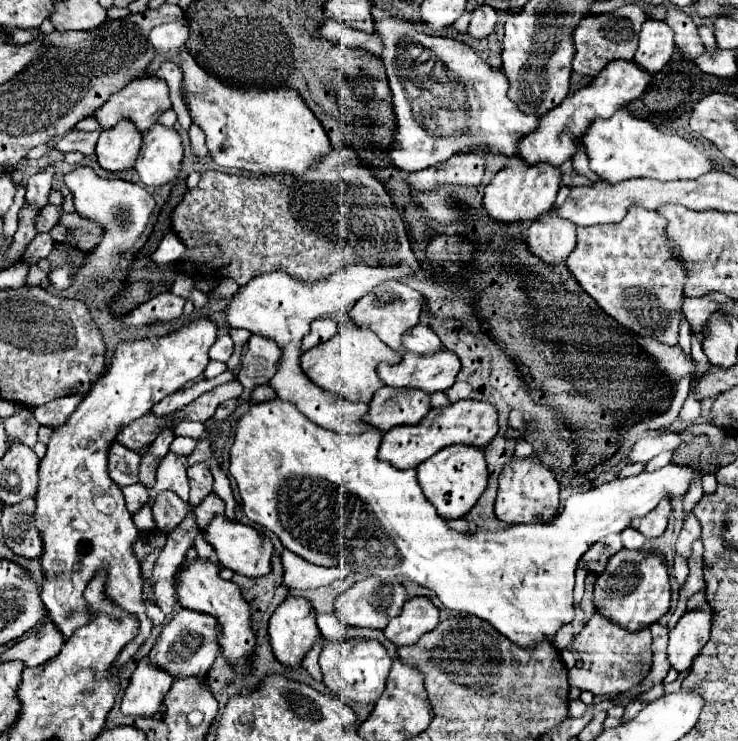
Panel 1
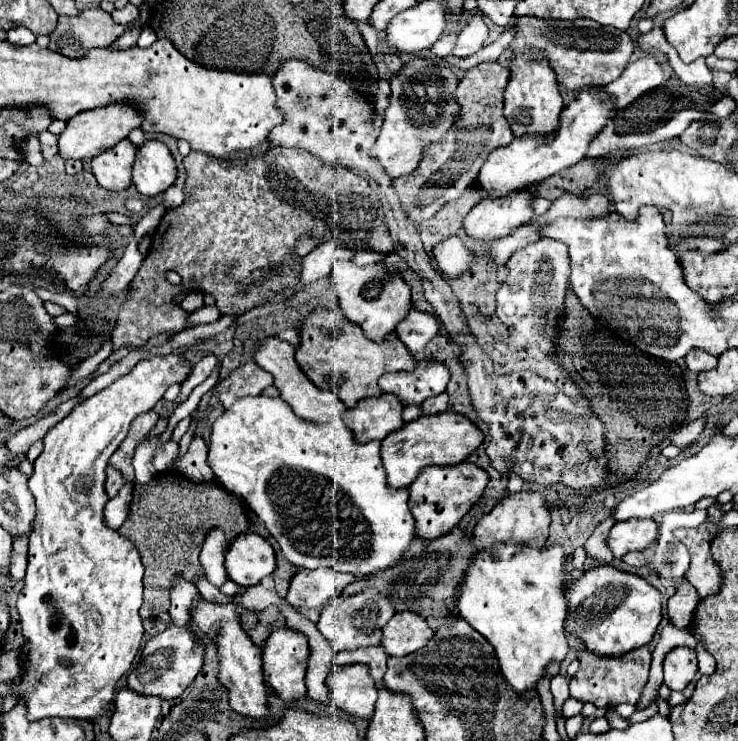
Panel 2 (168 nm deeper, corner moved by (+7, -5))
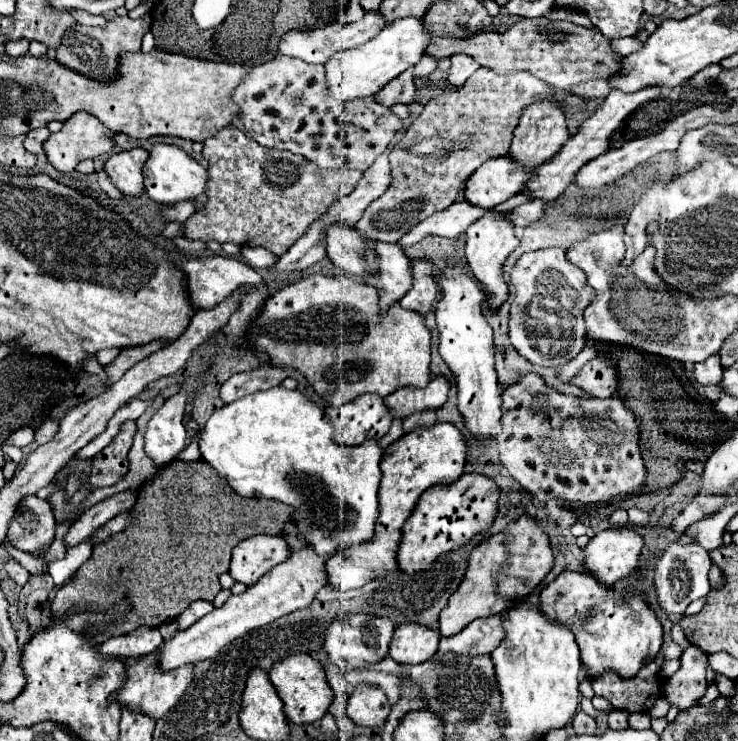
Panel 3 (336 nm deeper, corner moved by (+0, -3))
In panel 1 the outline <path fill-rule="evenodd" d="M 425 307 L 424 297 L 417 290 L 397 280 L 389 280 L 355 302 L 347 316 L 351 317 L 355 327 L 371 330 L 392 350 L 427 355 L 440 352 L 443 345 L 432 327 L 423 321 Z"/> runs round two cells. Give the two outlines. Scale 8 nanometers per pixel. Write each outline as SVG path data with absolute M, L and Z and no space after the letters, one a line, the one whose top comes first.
M389 280L355 302L347 316L351 317L355 327L371 330L392 350L403 351L403 337L415 324L423 322L425 307L424 297L417 290L397 280Z
M426 322L415 324L414 328L403 337L403 351L415 352L415 354L434 354L443 349L442 341L434 333L432 327Z

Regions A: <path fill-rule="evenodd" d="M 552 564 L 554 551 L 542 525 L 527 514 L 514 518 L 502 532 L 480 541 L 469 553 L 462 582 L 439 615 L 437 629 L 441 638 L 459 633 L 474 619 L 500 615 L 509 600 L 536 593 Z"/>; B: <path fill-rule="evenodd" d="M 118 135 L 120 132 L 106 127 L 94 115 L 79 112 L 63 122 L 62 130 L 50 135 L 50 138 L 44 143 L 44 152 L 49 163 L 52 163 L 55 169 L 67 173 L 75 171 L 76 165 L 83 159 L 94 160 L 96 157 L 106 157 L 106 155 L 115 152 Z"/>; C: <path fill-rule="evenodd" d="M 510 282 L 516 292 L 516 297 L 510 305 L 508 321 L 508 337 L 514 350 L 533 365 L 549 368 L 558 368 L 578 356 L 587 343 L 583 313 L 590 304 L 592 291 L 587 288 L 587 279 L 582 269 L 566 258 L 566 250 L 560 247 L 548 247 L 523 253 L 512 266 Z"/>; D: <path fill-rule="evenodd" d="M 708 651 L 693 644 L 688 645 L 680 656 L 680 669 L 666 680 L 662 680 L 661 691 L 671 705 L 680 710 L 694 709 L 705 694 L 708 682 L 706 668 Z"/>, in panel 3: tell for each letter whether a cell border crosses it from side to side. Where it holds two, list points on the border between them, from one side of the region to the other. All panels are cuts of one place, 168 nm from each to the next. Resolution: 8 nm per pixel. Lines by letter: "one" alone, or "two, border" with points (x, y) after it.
A: one
B: one
C: one
D: one

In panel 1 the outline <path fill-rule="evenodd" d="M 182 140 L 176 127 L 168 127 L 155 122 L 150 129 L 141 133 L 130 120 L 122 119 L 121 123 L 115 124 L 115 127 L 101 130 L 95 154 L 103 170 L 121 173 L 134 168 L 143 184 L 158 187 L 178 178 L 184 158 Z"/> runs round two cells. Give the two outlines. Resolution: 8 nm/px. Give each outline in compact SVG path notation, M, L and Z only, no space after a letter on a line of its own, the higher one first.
M122 119L115 127L101 130L95 154L99 166L110 173L121 173L134 167L143 133L128 119Z
M158 122L143 132L134 169L146 186L158 187L178 178L184 158L183 141L176 127Z

